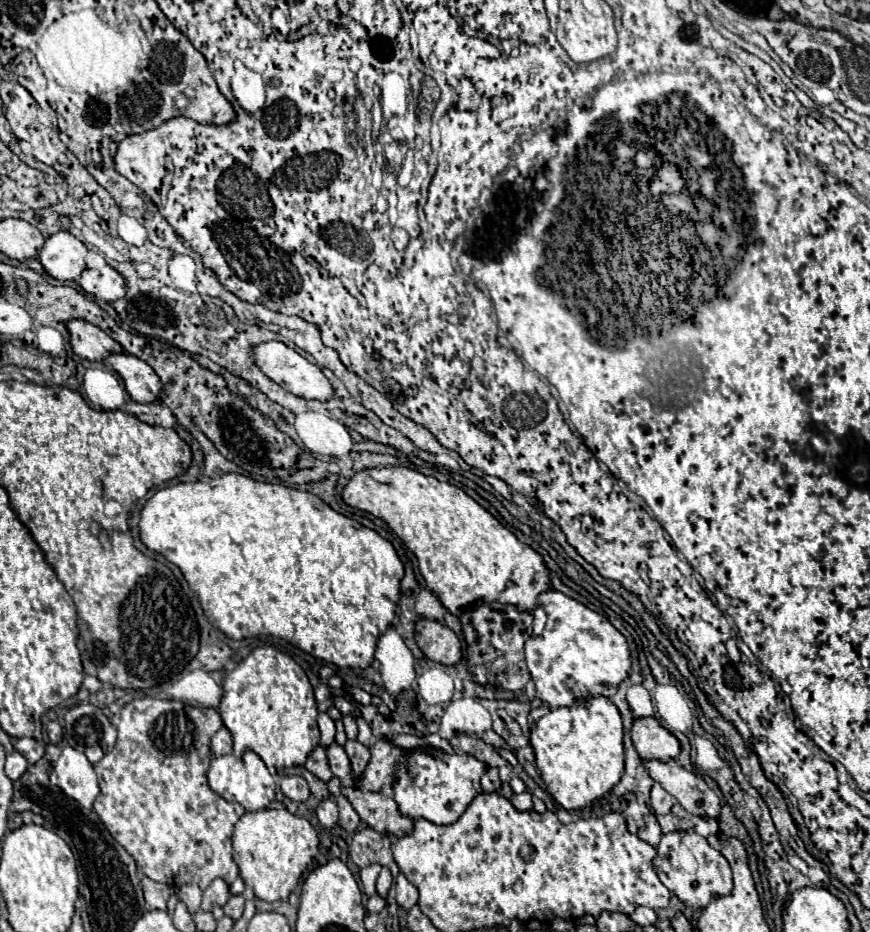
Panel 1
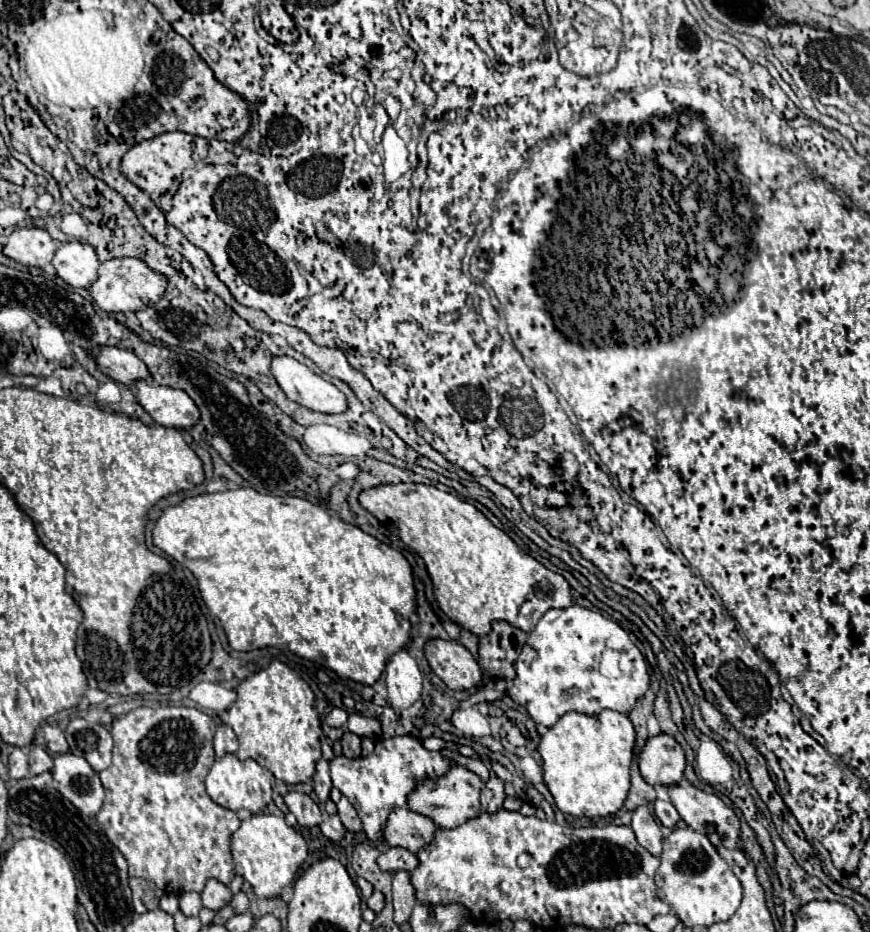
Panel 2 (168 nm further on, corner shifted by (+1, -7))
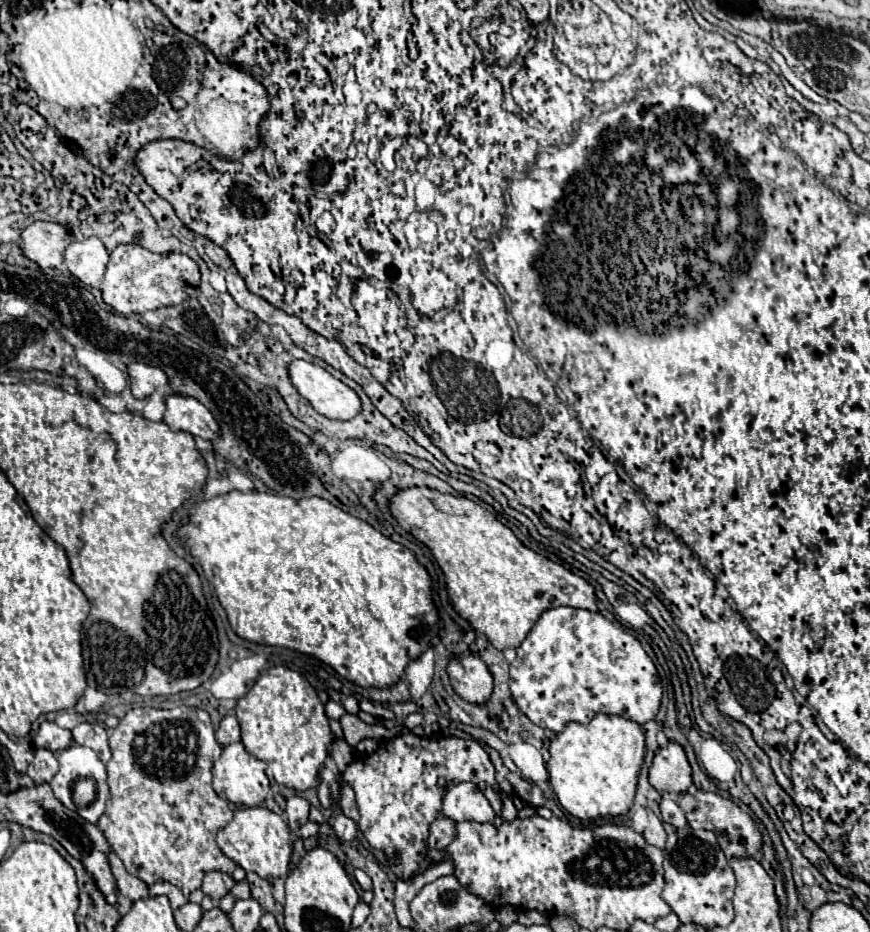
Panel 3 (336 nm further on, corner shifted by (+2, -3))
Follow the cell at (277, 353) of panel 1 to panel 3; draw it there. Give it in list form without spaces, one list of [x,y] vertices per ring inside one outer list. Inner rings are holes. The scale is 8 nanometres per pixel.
[[[292,360],[288,370],[296,390],[322,416],[344,422],[360,414],[362,402],[358,394],[344,382],[334,378],[330,372],[326,372],[322,366],[304,360]]]

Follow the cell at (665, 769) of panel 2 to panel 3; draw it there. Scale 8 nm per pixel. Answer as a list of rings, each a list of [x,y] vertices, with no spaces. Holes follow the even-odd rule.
[[[670,742],[668,748],[658,748],[650,768],[650,784],[658,792],[684,794],[692,786],[692,768],[678,742]]]

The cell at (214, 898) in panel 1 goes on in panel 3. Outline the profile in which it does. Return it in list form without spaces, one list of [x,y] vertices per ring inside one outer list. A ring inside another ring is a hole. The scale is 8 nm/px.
[[[208,872],[202,880],[202,892],[206,896],[210,896],[214,902],[218,902],[224,894],[230,892],[230,888],[234,886],[234,878],[230,874],[224,872]]]

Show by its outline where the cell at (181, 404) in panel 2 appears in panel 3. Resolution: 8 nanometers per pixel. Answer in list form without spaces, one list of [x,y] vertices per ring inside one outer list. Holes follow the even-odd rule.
[[[168,396],[164,422],[172,430],[184,430],[190,432],[192,436],[200,436],[210,442],[214,442],[220,436],[220,426],[212,412],[190,396]]]

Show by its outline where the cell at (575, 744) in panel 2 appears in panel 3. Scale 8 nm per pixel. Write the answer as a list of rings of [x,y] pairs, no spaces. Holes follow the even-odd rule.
[[[596,714],[588,724],[570,722],[550,740],[550,786],[560,804],[580,820],[622,816],[634,802],[644,754],[644,732],[636,722],[608,714]]]

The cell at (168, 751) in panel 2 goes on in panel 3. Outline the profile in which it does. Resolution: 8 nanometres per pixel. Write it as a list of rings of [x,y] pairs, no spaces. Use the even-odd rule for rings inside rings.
[[[178,706],[172,710],[132,708],[120,724],[110,730],[110,750],[112,760],[106,764],[110,800],[106,802],[106,812],[98,820],[98,828],[116,856],[124,862],[126,870],[146,884],[166,880],[178,886],[184,896],[200,888],[206,872],[218,870],[232,874],[236,864],[226,858],[216,844],[216,832],[230,822],[232,810],[212,788],[212,764],[218,760],[222,748],[214,738],[208,712],[192,706]]]

